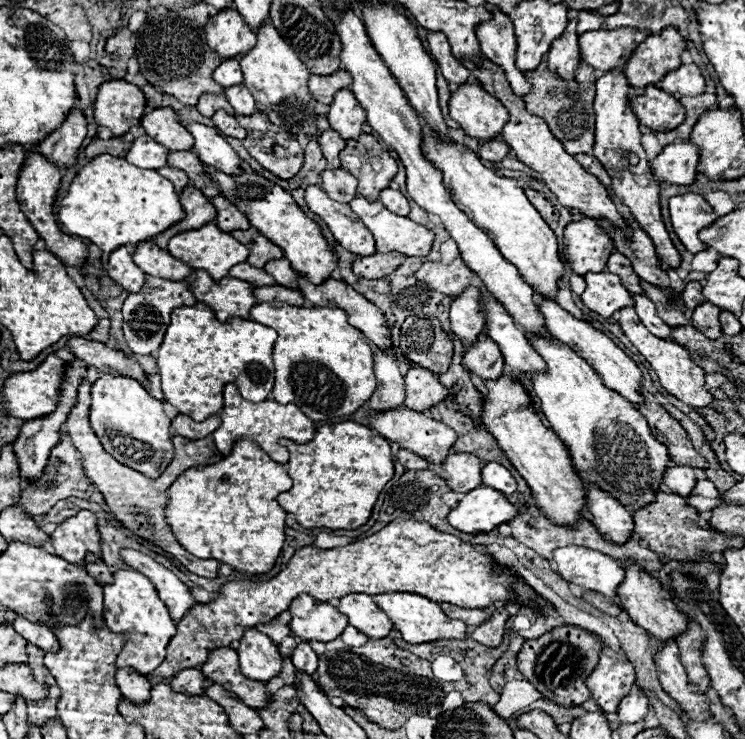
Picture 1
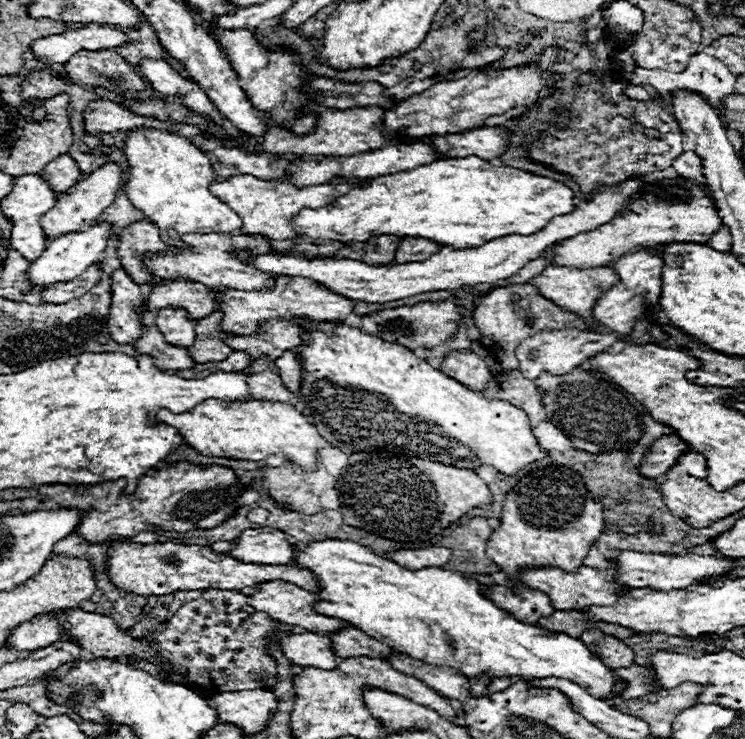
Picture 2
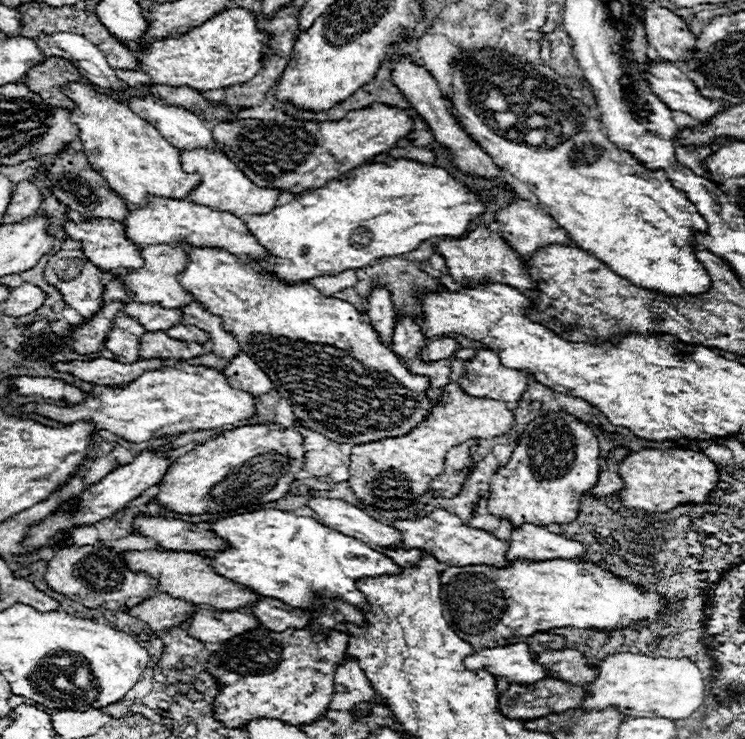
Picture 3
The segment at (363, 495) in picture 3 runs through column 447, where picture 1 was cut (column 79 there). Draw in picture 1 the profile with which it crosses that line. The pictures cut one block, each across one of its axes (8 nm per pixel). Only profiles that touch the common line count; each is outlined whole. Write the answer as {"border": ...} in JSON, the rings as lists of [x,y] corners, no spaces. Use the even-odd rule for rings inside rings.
{"border":[[[84,378],[84,382],[78,386],[78,398],[76,398],[76,406],[72,408],[72,412],[68,414],[68,420],[64,424],[64,434],[70,436],[74,448],[80,452],[82,456],[82,464],[84,464],[84,474],[90,478],[90,482],[102,492],[104,496],[104,502],[106,506],[110,508],[112,516],[124,526],[128,528],[132,534],[160,546],[162,550],[166,550],[168,554],[176,556],[178,562],[182,566],[186,566],[192,574],[198,574],[198,576],[204,576],[204,578],[214,578],[218,576],[218,562],[208,562],[208,560],[200,560],[192,554],[188,554],[180,542],[174,538],[172,534],[172,528],[168,526],[166,522],[166,504],[168,504],[168,498],[166,498],[166,490],[172,486],[172,482],[186,470],[190,468],[202,468],[202,466],[210,466],[210,464],[216,464],[220,462],[224,456],[212,446],[212,436],[206,436],[204,440],[198,440],[196,442],[196,448],[198,452],[194,456],[186,454],[186,444],[188,444],[188,438],[184,436],[174,436],[172,438],[172,444],[174,444],[174,458],[168,462],[166,470],[158,476],[158,478],[146,478],[144,474],[140,474],[138,470],[132,470],[120,462],[116,462],[110,454],[106,454],[106,450],[100,446],[100,440],[96,438],[94,430],[90,428],[90,422],[88,422],[88,390],[92,388],[92,384],[88,382],[88,378]]]}

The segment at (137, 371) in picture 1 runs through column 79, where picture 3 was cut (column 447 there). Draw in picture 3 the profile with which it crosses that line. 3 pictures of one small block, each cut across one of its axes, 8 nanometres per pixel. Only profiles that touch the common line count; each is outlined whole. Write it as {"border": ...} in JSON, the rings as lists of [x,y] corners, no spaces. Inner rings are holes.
{"border":[[[440,336],[440,338],[428,340],[428,344],[420,350],[420,358],[428,360],[428,362],[436,362],[440,358],[450,358],[456,350],[460,350],[460,346],[454,338]]]}

